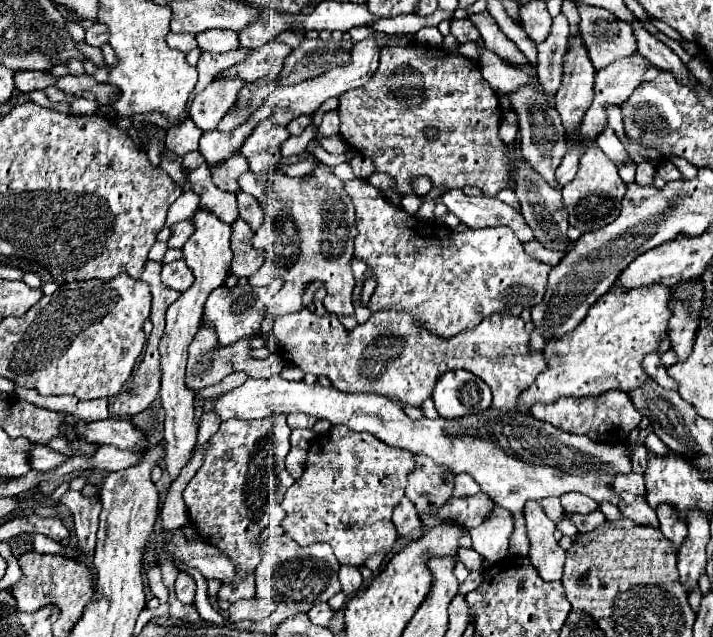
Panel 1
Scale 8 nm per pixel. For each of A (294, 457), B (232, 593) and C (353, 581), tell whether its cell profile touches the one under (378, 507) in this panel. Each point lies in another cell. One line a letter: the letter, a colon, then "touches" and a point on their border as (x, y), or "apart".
A: touches (304, 466)
B: touches (281, 503)
C: touches (350, 565)

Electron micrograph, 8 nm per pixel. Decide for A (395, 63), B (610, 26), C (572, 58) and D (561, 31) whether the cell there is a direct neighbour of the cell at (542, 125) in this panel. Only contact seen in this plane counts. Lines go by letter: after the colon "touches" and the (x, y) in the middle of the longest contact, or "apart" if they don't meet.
A: touches (519, 148)
B: apart
C: touches (559, 117)
D: touches (542, 92)

